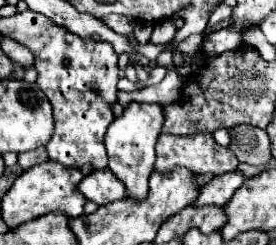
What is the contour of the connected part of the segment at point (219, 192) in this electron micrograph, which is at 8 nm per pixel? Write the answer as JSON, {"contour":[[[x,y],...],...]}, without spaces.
{"contour":[[[229,172],[215,176],[211,182],[199,188],[199,194],[191,206],[225,206],[233,192],[245,182],[241,172]]]}

